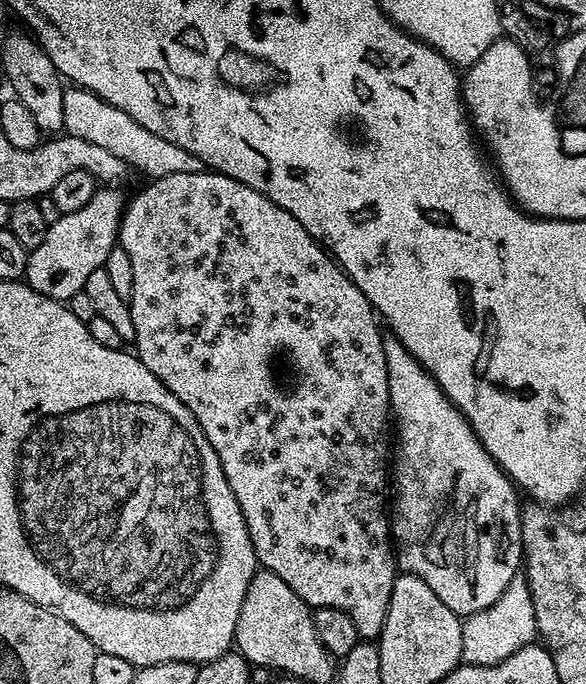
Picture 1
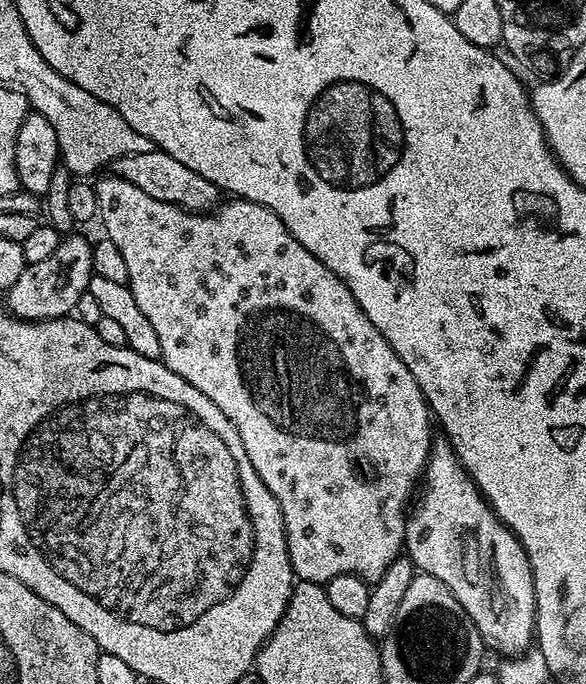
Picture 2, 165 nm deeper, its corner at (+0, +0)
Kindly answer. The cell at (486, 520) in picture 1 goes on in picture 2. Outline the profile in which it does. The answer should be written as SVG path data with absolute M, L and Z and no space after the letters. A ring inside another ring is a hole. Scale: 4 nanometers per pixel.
M440 438L433 443L419 496L404 526L407 559L411 560L423 575L438 578L438 582L442 582L452 591L462 610L466 610L474 626L478 626L480 637L491 651L493 648L494 651L501 652L501 657L504 658L527 652L533 647L536 630L536 591L528 555L522 542L518 542L514 533L496 517L476 483L468 477L467 470L460 464L456 451L447 439Z

